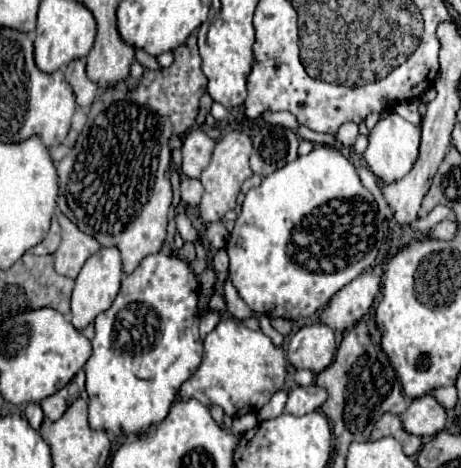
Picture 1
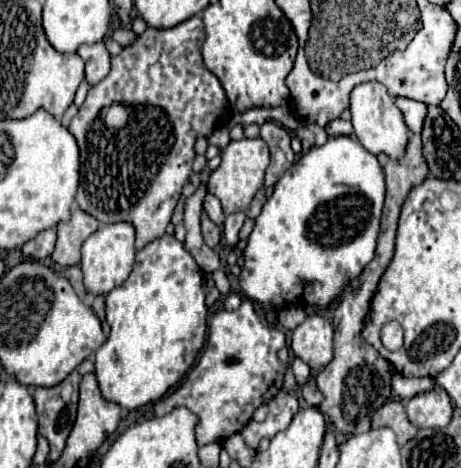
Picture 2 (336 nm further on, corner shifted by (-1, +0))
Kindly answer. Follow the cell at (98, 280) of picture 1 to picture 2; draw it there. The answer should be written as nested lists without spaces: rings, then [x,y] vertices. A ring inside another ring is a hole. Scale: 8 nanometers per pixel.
[[[117,222],[117,224],[107,224],[93,232],[81,248],[81,268],[83,268],[83,284],[87,292],[95,296],[105,296],[109,294],[115,286],[121,286],[127,276],[131,274],[133,260],[135,260],[135,230],[127,222]]]

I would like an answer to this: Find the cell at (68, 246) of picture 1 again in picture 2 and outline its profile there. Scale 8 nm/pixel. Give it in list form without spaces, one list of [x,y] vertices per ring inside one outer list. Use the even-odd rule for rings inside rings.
[[[75,204],[71,208],[71,220],[69,222],[61,222],[57,226],[57,246],[55,252],[51,254],[51,258],[59,264],[59,266],[75,266],[81,260],[81,246],[83,242],[99,228],[99,222],[79,210]]]

